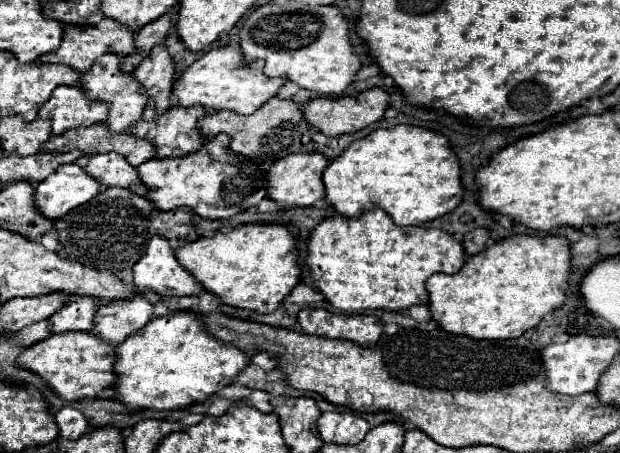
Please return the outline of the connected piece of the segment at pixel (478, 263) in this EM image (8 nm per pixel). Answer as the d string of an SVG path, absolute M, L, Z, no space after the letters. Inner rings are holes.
M513 235L513 237L501 239L501 241L485 247L481 253L469 257L459 273L453 273L453 275L435 273L435 275L431 275L431 279L427 279L431 315L433 315L435 321L441 323L441 327L443 327L445 331L451 331L451 333L455 333L455 335L469 335L469 337L473 337L473 339L511 339L511 337L521 337L525 331L537 327L537 323L539 323L547 313L553 313L557 307L563 305L563 301L565 301L565 287L567 287L567 281L569 281L569 275L571 275L571 251L569 251L569 249L571 249L569 239L563 237L563 235L547 235L547 237Z

